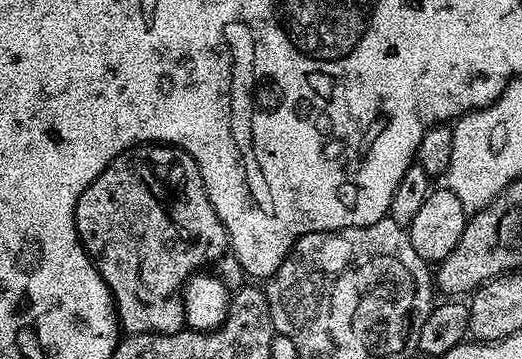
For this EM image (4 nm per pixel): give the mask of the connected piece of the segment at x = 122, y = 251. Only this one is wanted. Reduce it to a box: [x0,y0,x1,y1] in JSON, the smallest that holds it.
[75,143,245,335]

